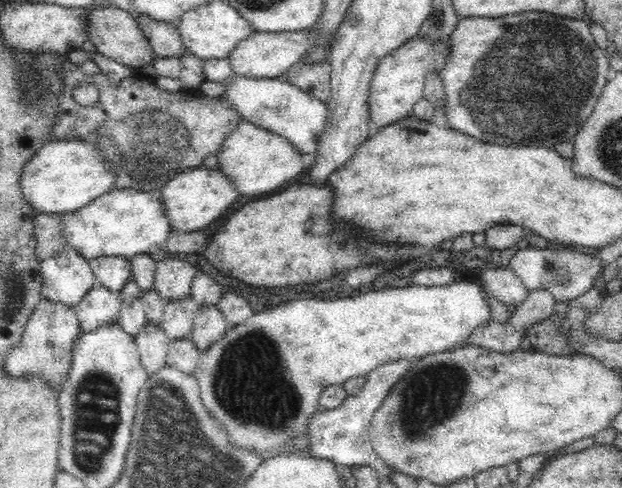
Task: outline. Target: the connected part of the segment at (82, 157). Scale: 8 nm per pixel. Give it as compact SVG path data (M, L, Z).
M82 139L45 142L25 162L19 176L24 200L37 213L64 214L87 206L94 198L114 188L116 175L105 169L100 150Z

